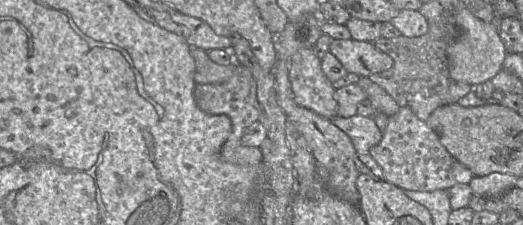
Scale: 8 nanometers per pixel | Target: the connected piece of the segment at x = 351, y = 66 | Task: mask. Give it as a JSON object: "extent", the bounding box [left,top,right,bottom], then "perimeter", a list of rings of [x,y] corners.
{"extent":[329,39,393,77],"perimeter":[[[334,39],[329,51],[349,73],[360,77],[384,72],[393,66],[393,59],[369,41]]]}

